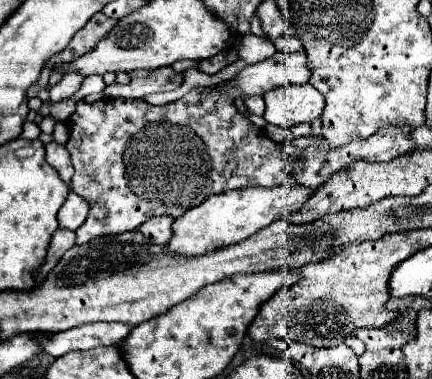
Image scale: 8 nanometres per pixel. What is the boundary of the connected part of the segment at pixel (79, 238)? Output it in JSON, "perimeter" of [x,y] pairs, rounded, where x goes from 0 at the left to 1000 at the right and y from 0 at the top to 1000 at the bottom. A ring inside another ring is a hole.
{"perimeter":[[[454,227],[421,264],[380,280],[352,280],[333,264],[292,259],[236,259],[218,274],[199,274],[188,261],[153,327],[162,332],[162,369],[153,375],[153,391],[171,433],[162,496],[208,538],[199,586],[176,607],[176,644],[208,639],[227,623],[315,607],[352,570],[389,565],[412,575],[440,549],[468,538],[486,512],[514,512],[579,491],[690,491],[690,480],[667,454],[667,438],[685,438],[685,427],[694,427],[694,401],[685,385],[676,385],[676,406],[667,412],[657,401],[662,385],[634,375],[593,327],[583,327],[546,285],[537,259],[509,245],[505,227]]]}

